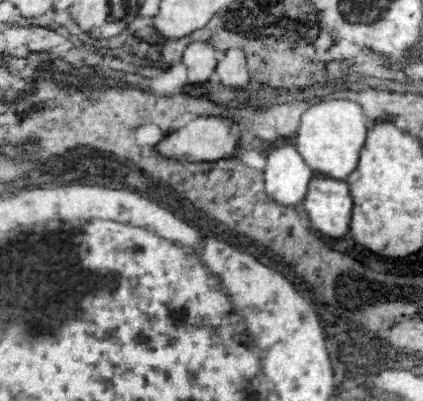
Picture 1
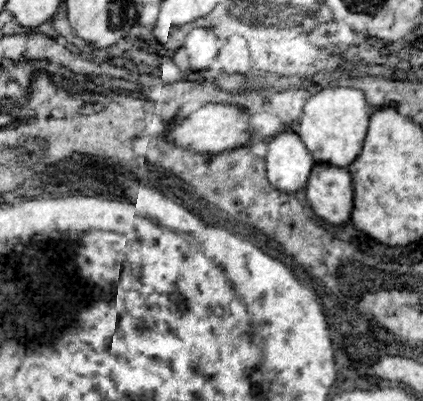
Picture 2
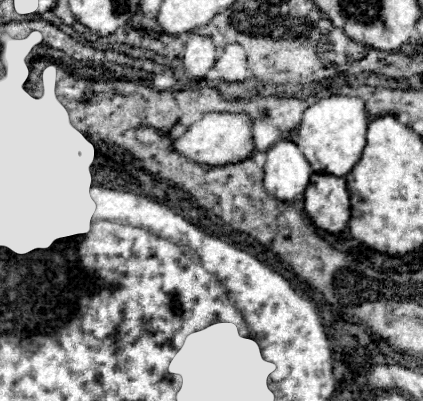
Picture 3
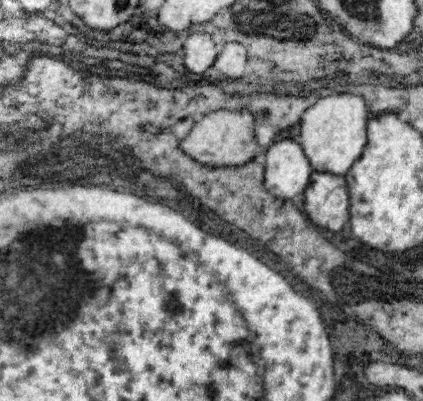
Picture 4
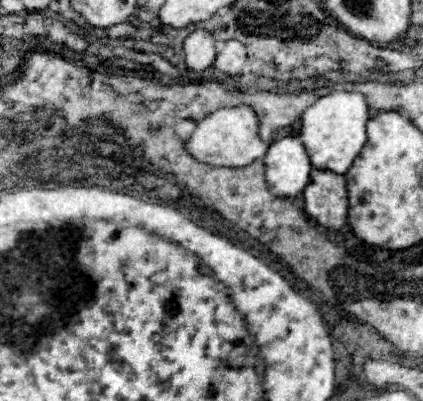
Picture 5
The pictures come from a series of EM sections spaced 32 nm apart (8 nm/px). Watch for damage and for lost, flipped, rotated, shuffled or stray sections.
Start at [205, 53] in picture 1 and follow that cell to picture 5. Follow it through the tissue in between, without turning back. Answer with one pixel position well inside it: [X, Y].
[200, 49]

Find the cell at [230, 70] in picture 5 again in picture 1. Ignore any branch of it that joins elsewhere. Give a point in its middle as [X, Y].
[233, 71]

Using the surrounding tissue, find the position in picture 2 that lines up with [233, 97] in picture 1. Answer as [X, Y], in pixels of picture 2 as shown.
[235, 86]

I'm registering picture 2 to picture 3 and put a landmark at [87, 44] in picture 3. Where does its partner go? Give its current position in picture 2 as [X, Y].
[85, 55]

